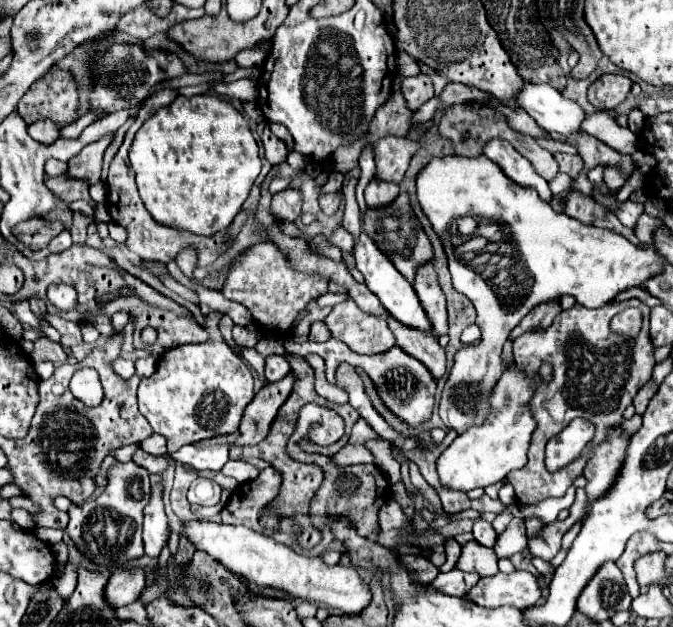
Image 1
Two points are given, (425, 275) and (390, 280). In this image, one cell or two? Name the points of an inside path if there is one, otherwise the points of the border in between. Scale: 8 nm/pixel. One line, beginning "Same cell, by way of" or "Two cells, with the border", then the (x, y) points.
Two cells, with the border (413, 283), (414, 290), (432, 323), (432, 332)

